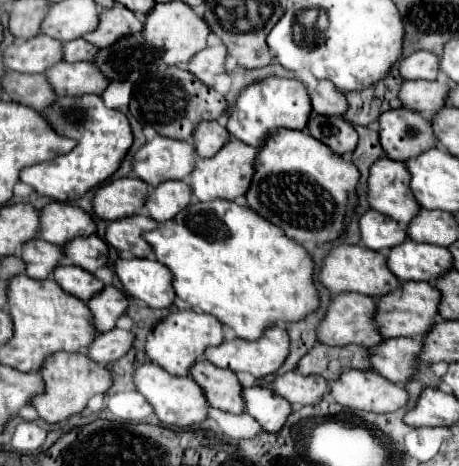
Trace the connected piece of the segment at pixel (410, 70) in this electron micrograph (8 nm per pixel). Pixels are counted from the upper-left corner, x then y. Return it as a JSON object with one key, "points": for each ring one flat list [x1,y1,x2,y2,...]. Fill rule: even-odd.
{"points":[[416,51,404,59,400,59,400,75,402,79,426,79,434,81,438,75,440,59,430,51]]}

